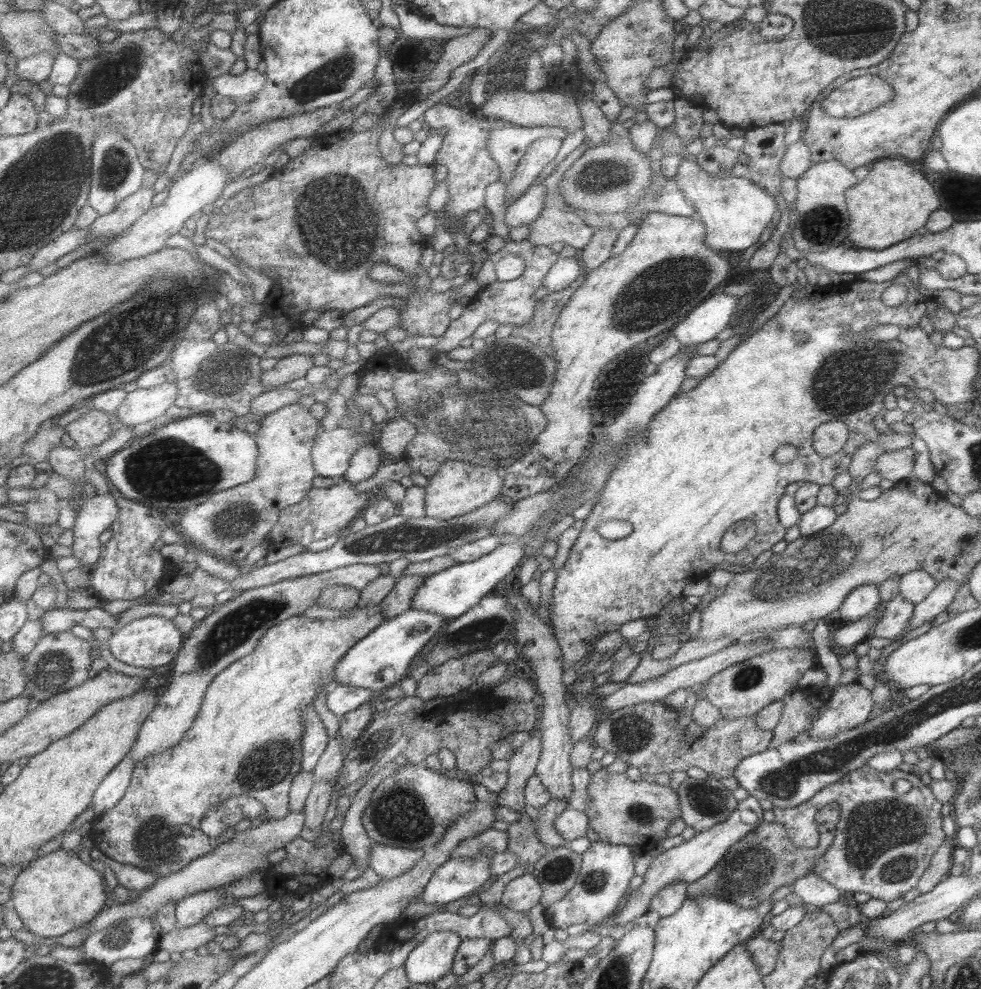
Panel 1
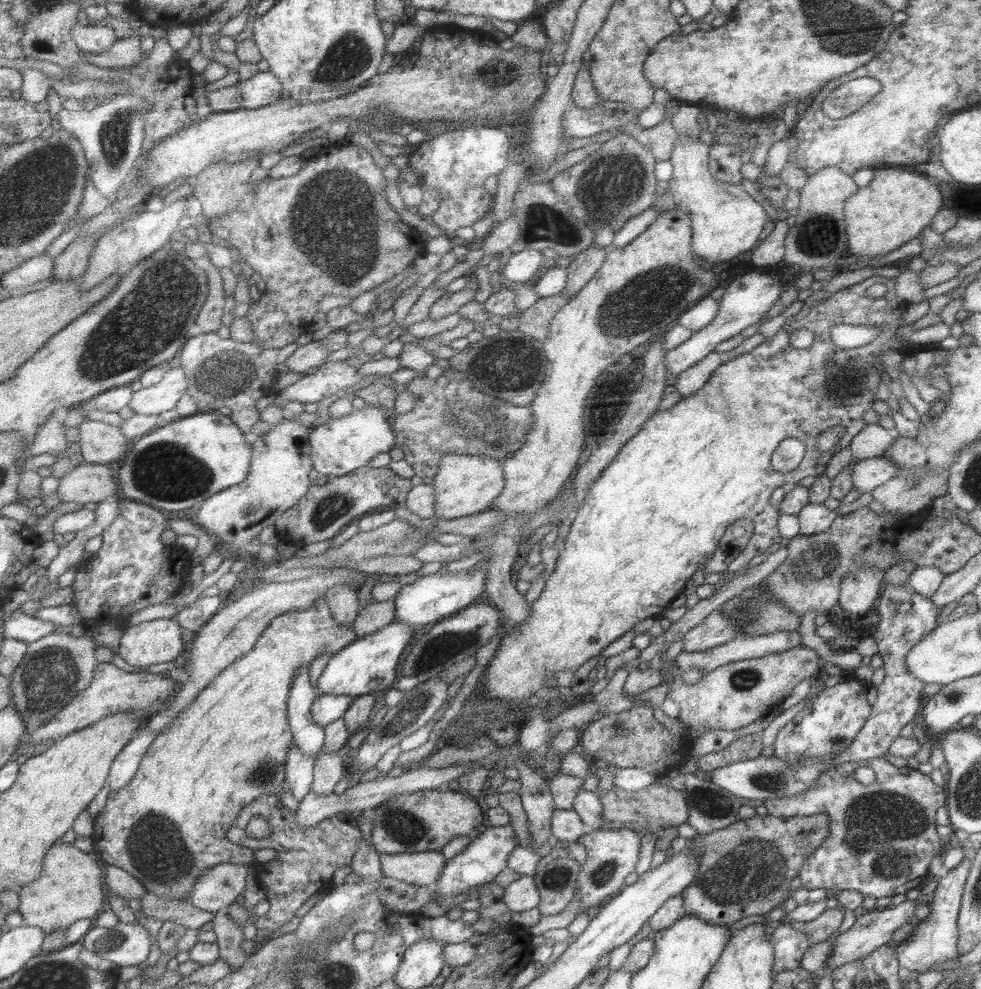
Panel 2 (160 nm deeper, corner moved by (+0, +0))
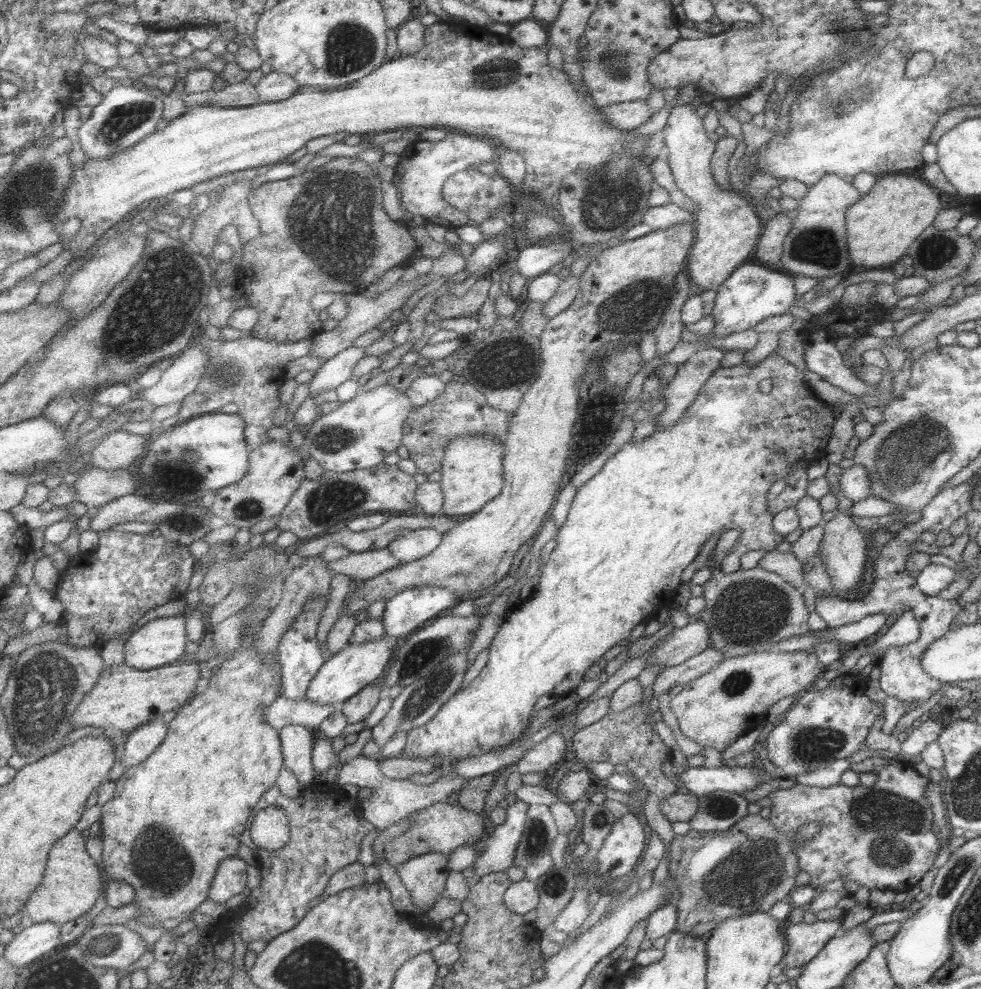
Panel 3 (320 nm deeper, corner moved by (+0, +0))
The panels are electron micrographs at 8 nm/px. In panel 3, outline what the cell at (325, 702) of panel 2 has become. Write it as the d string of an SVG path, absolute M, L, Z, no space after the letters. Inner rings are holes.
M282 694L275 697L262 712L264 723L279 730L290 724L303 725L316 732L319 723L340 709L340 704L315 704L304 696L294 699L285 698Z

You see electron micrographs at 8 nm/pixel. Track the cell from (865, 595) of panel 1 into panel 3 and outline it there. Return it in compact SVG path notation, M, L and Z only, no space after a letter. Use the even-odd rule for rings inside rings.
M837 512L836 515L821 526L822 537L816 552L816 556L823 563L825 572L830 578L830 586L837 590L849 590L859 582L863 568L867 564L865 547L867 538L859 531L849 515L845 512Z

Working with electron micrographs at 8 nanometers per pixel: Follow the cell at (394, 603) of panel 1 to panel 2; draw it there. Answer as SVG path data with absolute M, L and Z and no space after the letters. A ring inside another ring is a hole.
M393 599L384 600L383 602L371 602L359 609L352 630L356 637L361 638L387 626L392 622L393 618Z

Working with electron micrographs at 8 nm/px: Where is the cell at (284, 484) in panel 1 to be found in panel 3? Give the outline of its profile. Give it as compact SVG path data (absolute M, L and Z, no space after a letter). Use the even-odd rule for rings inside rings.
M271 439L249 450L248 472L239 482L215 492L211 507L208 508L210 513L238 529L249 528L259 520L279 515L289 497L303 482L302 466L306 458L299 457L297 450L290 443L285 446Z

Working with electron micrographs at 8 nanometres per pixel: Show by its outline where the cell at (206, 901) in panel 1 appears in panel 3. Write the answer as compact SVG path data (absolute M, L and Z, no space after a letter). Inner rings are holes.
M225 858L217 866L207 900L224 905L231 897L246 893L246 867L241 858Z

